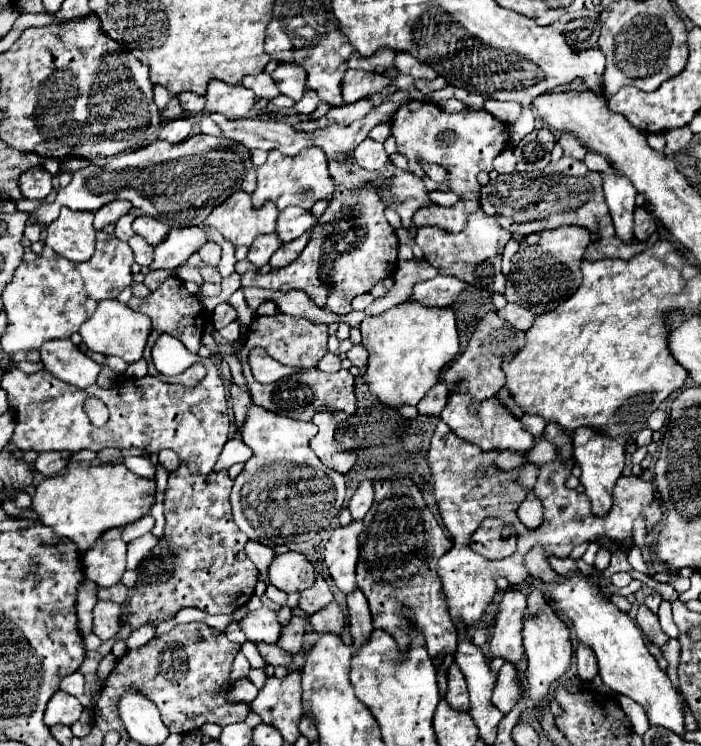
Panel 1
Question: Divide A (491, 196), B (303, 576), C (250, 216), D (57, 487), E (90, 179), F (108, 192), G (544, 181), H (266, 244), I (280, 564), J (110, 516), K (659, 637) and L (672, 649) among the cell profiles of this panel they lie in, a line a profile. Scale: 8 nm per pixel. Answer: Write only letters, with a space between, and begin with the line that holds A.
A G
B I
C
D J
E F
H
K
L

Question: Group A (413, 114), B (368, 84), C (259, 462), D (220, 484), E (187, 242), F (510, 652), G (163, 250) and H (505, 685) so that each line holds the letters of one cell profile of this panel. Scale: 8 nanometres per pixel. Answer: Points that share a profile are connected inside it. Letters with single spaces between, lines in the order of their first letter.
A
B
C
D
E G
F
H

